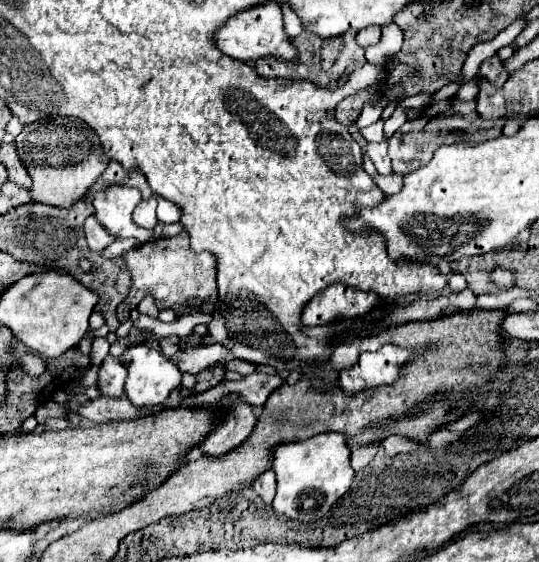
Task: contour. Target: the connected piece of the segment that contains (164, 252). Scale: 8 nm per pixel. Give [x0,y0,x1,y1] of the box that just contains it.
[123,231,217,315]

